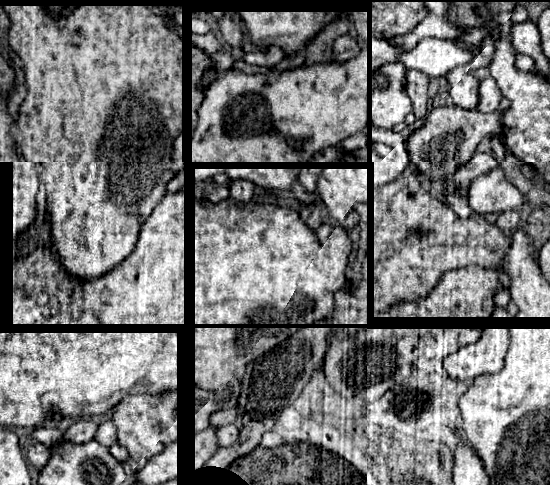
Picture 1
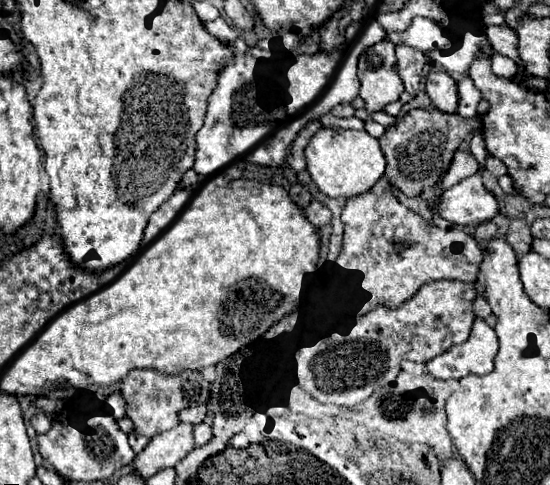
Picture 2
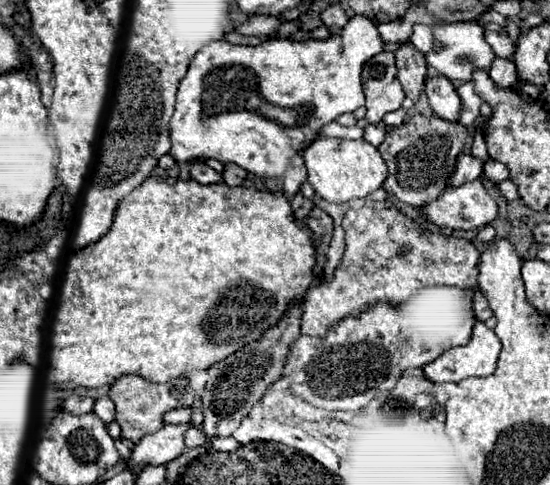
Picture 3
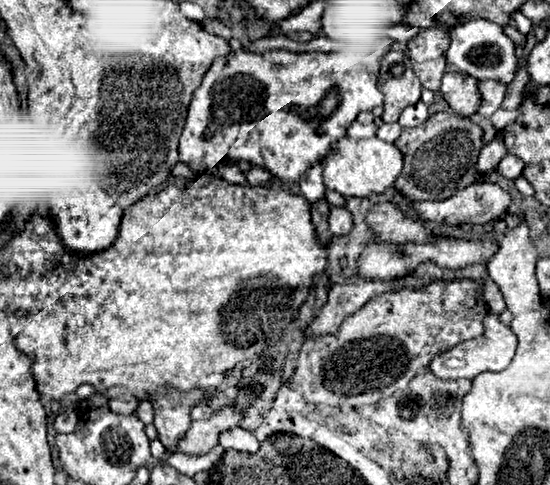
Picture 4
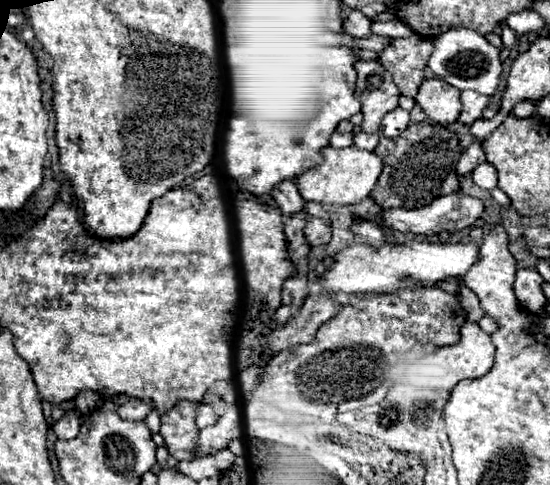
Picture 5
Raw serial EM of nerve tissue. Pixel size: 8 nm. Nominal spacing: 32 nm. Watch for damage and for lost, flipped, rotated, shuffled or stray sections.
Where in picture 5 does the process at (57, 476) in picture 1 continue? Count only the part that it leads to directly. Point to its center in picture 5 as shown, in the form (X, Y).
(108, 459)

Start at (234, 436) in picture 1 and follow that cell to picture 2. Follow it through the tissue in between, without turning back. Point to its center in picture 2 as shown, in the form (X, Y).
(203, 433)

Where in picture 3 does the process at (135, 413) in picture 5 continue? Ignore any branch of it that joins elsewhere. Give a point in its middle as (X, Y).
(78, 406)

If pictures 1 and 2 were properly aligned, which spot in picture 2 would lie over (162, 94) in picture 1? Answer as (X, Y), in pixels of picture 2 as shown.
(182, 86)

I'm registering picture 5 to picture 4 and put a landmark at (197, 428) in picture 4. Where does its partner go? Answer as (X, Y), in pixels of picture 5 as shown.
(205, 434)

